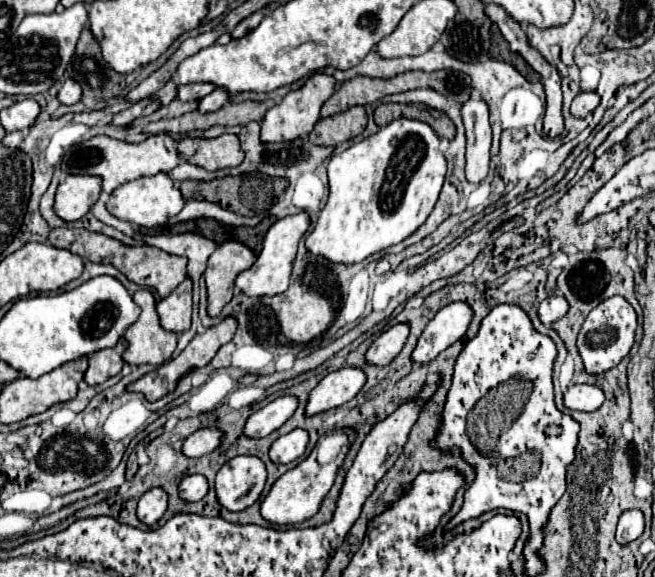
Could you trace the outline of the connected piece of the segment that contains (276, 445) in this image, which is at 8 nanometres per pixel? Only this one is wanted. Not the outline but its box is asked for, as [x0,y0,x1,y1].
[270,429,308,463]

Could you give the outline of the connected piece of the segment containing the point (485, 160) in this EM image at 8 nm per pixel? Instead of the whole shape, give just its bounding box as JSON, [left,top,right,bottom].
[462,99,492,183]

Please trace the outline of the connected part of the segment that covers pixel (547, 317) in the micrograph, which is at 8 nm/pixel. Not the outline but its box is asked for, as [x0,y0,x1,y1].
[538,295,568,325]

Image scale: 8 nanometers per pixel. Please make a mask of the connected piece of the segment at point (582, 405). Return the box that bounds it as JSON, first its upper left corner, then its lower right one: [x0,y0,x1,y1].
[564,385,604,411]

